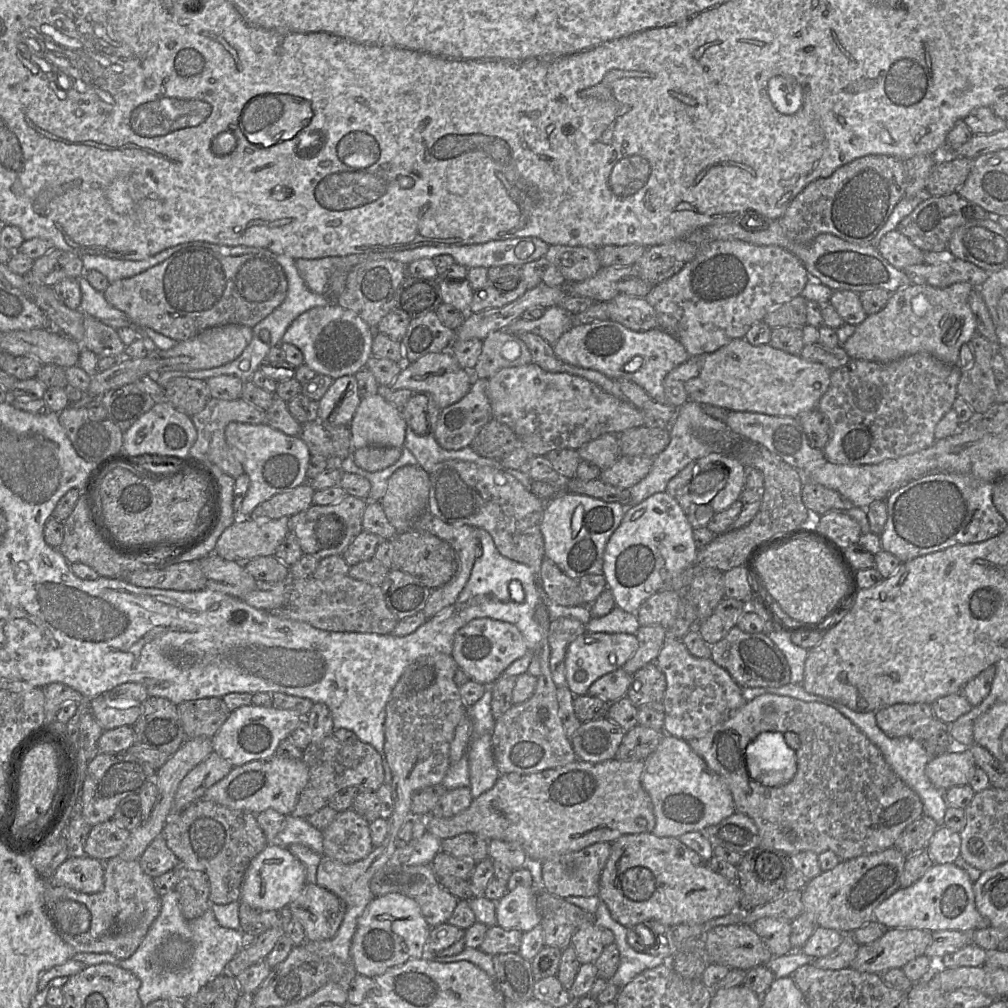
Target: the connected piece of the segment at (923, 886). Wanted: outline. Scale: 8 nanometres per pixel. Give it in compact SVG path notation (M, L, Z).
M955 863L934 864L917 882L909 887L898 889L884 900L874 910L874 921L886 925L889 929L915 928L929 932L938 930L975 931L986 928L990 926L989 921L976 908L973 884L967 872L956 866Z

